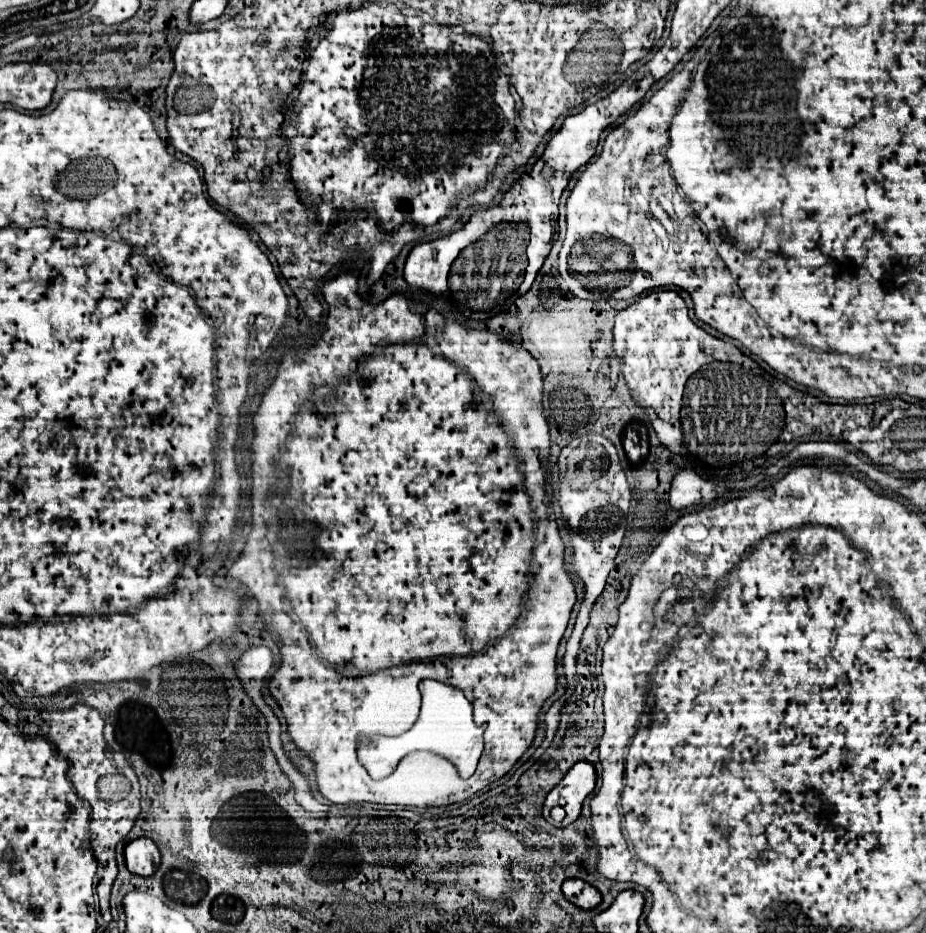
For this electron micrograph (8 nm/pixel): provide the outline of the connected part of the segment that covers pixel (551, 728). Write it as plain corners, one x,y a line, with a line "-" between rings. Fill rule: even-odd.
557,701
557,703
553,703
551,705
551,709
547,711
547,715
545,715
545,725
547,725
547,737
545,737
545,741
551,741
553,739
553,735
555,735
555,731
557,731
557,723
559,723
559,705
561,705
561,701

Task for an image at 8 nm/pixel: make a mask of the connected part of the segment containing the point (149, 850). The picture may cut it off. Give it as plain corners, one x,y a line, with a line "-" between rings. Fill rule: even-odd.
141,837
127,843
125,861
127,861
127,869
133,875
147,877
147,875
153,875
153,871
159,867
161,855
159,855
157,845
151,839

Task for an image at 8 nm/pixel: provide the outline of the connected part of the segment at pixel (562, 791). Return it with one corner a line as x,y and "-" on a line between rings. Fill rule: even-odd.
579,761
575,763
569,773
561,779
561,783
547,795
545,805
543,805
543,817
549,823
555,823
555,827
567,827
571,825
579,815
581,815
581,805
585,797
595,789
595,767
589,761
-
561,805
565,809
565,819
563,821
553,821
549,811

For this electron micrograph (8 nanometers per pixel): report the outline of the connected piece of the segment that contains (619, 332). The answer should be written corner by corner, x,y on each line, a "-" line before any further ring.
653,291
615,315
613,351
633,401
643,407
659,441
683,455
685,444
679,421
685,379
711,361
741,363
743,353
717,337
711,337
689,319
689,309
677,291

